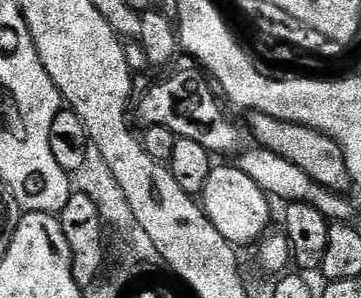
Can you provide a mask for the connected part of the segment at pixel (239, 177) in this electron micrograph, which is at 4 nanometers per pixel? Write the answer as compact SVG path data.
M215 165L211 169L208 184L204 184L200 195L200 205L206 211L208 220L212 220L216 232L220 232L220 236L224 236L231 244L257 243L271 229L271 199L255 182L248 180L248 176L240 172L237 165Z

